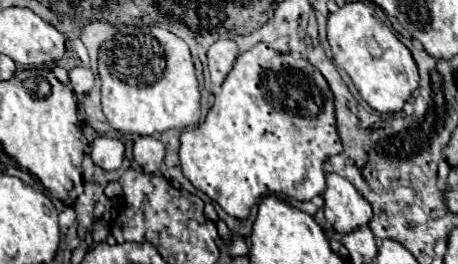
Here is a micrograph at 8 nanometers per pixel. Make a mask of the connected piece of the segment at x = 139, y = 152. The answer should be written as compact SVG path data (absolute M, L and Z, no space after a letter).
M140 135L134 141L134 161L146 171L156 173L160 171L166 157L166 147L160 139L150 135Z

